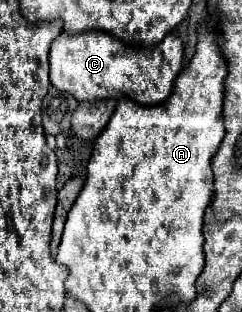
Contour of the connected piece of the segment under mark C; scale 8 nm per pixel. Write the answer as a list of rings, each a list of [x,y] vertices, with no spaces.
[[[85,31],[79,35],[61,33],[51,43],[51,85],[73,95],[77,101],[131,99],[139,105],[159,105],[173,91],[173,81],[183,69],[183,43],[169,33],[161,45],[153,49],[141,45],[125,45],[103,31]]]

